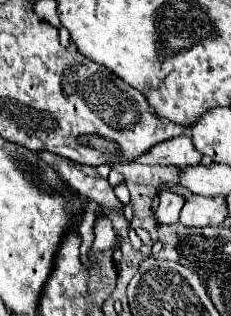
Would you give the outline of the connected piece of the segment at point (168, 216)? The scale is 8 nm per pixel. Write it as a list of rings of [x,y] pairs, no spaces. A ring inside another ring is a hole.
[[[160,190],[158,192],[160,203],[158,206],[158,222],[160,224],[170,224],[170,222],[178,222],[182,204],[184,204],[184,196],[174,194],[168,190]]]

